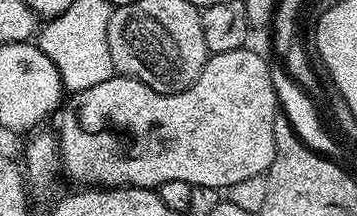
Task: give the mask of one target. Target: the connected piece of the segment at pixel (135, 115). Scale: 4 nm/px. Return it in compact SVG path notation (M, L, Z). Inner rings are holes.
M250 48L232 50L222 54L214 54L205 62L203 72L183 92L178 94L160 94L155 88L147 88L137 78L114 76L103 80L103 84L95 84L95 88L87 88L83 92L73 94L62 105L59 111L61 118L61 134L59 133L59 166L73 184L88 184L93 188L112 188L115 186L143 186L156 188L167 184L167 180L187 180L192 186L215 188L224 191L243 180L251 180L251 176L262 176L268 171L271 160L275 160L275 116L279 112L275 88L272 87L270 63L261 62L261 58Z

